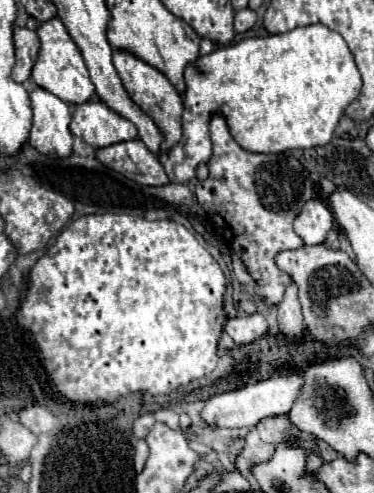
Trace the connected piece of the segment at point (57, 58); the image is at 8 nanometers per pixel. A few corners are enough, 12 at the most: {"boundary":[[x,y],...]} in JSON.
{"boundary":[[59,18],[37,28],[37,86],[67,104],[95,92]]}

